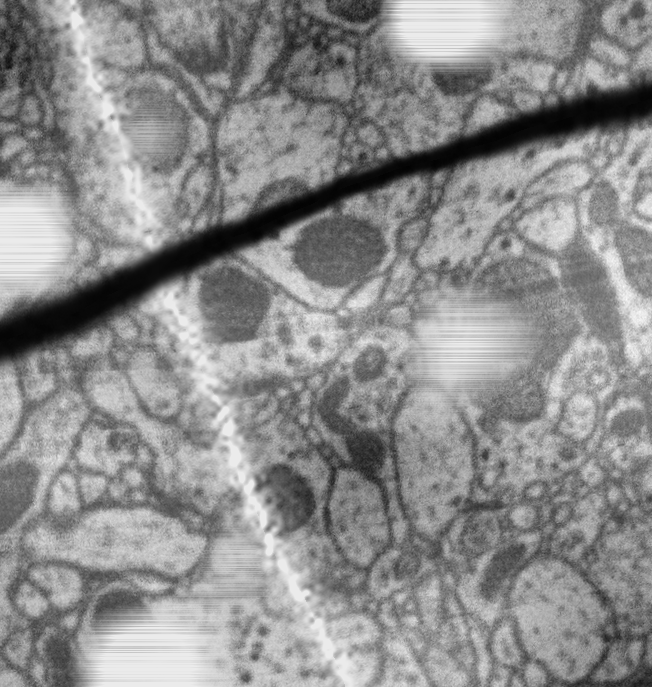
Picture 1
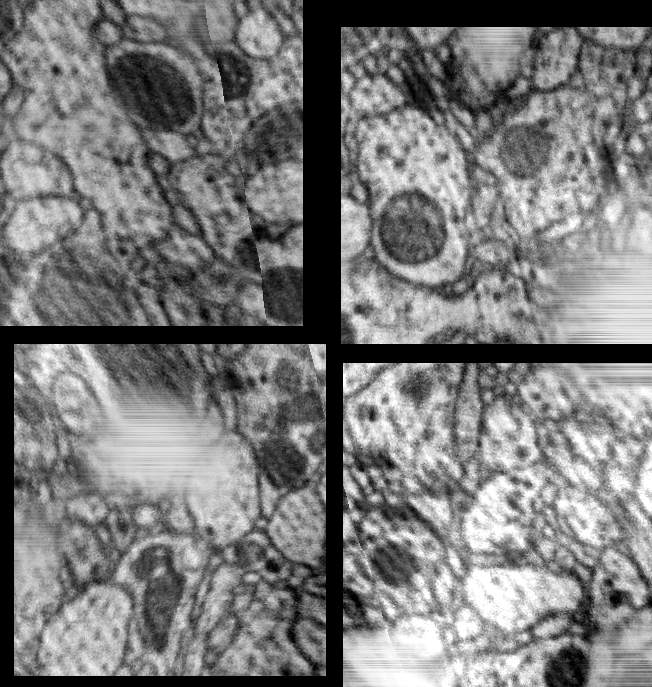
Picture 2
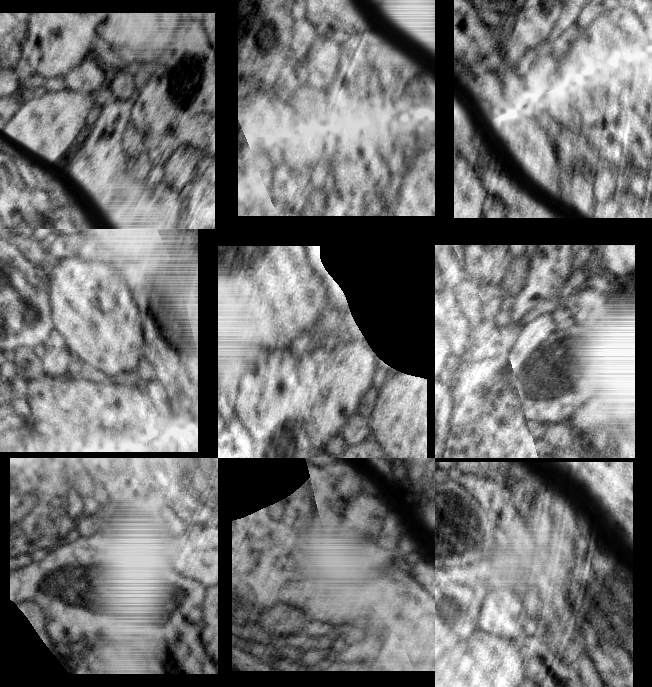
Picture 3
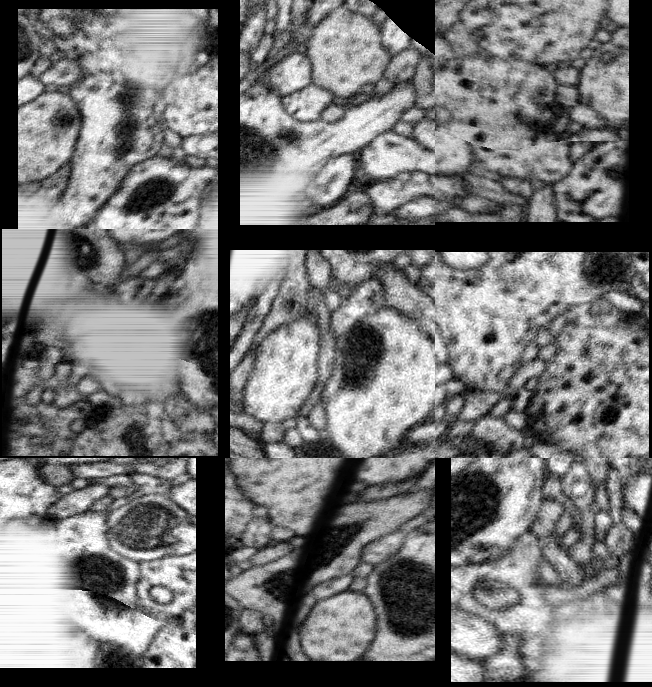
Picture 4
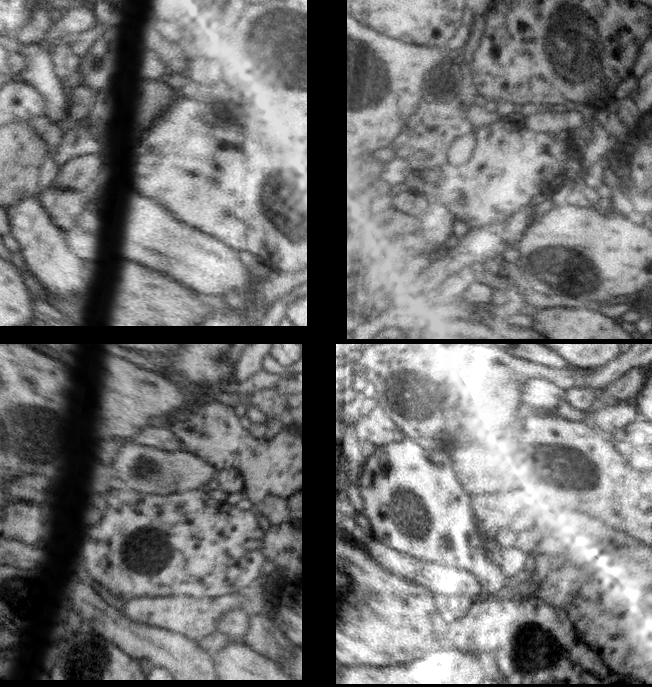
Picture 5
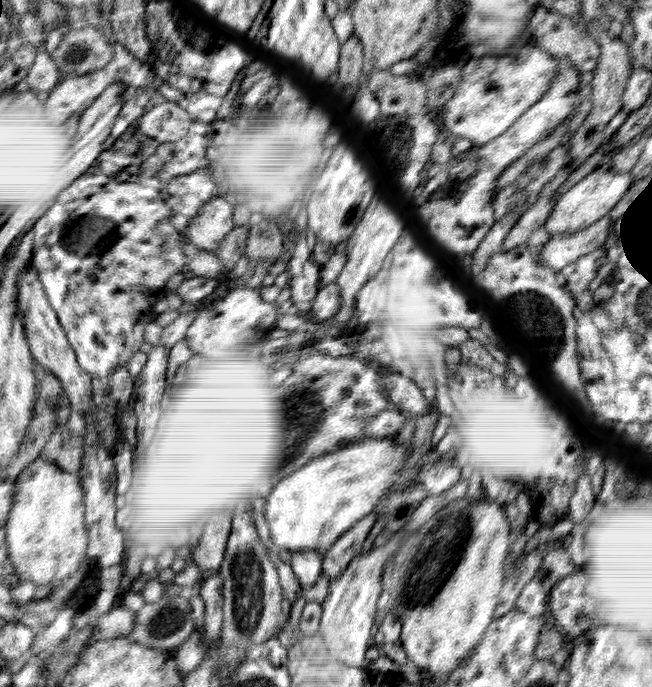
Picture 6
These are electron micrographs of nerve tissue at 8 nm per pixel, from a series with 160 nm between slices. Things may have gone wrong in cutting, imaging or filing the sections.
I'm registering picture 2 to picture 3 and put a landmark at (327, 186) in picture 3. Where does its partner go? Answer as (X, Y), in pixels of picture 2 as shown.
(186, 212)

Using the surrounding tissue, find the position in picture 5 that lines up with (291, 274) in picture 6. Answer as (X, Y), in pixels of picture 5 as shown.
(246, 398)

